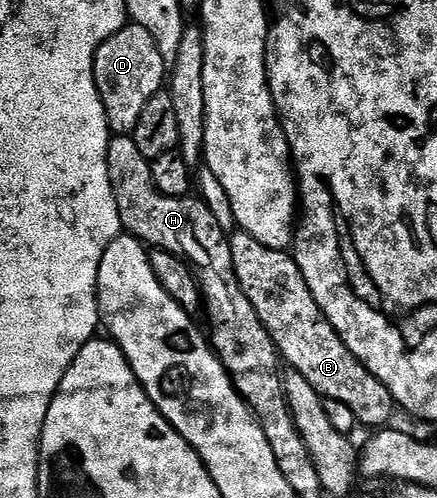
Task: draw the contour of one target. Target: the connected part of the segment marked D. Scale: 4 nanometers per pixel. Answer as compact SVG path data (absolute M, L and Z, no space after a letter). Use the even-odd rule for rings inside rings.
M128 22L99 47L95 55L95 81L112 133L134 133L145 102L164 87L168 76L169 66L161 58L161 50L157 50L157 42L153 42L145 26Z

